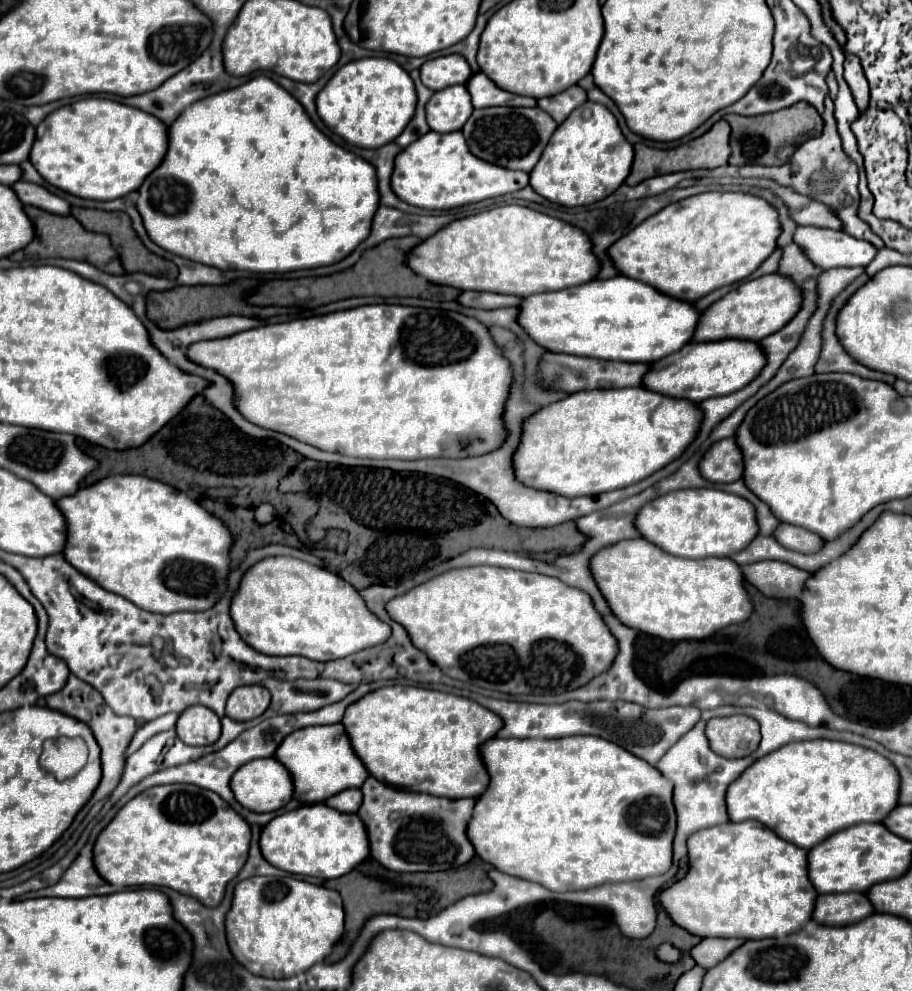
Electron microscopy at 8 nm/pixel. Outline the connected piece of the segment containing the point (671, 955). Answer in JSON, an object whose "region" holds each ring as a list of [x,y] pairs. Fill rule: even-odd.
{"region":[[[663,944],[663,946],[659,946],[657,956],[659,956],[661,960],[665,960],[665,962],[675,962],[675,960],[679,960],[681,952],[679,952],[677,948],[673,948],[671,944]]]}

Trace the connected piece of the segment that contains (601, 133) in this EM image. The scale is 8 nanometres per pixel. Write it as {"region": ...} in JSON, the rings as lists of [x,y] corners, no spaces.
{"region":[[[587,100],[561,122],[531,172],[531,188],[561,206],[587,206],[607,198],[627,178],[633,162],[633,146],[619,130],[615,116],[597,102]]]}

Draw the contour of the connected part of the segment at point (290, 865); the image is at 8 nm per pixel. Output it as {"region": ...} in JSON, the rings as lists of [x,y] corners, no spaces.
{"region":[[[311,804],[273,818],[261,832],[261,852],[273,866],[301,876],[339,878],[369,858],[367,830],[357,814],[339,814],[325,804]]]}

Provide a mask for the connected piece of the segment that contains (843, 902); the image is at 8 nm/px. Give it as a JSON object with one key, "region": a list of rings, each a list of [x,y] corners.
{"region":[[[821,894],[815,902],[813,920],[823,926],[847,926],[875,914],[865,894]]]}

